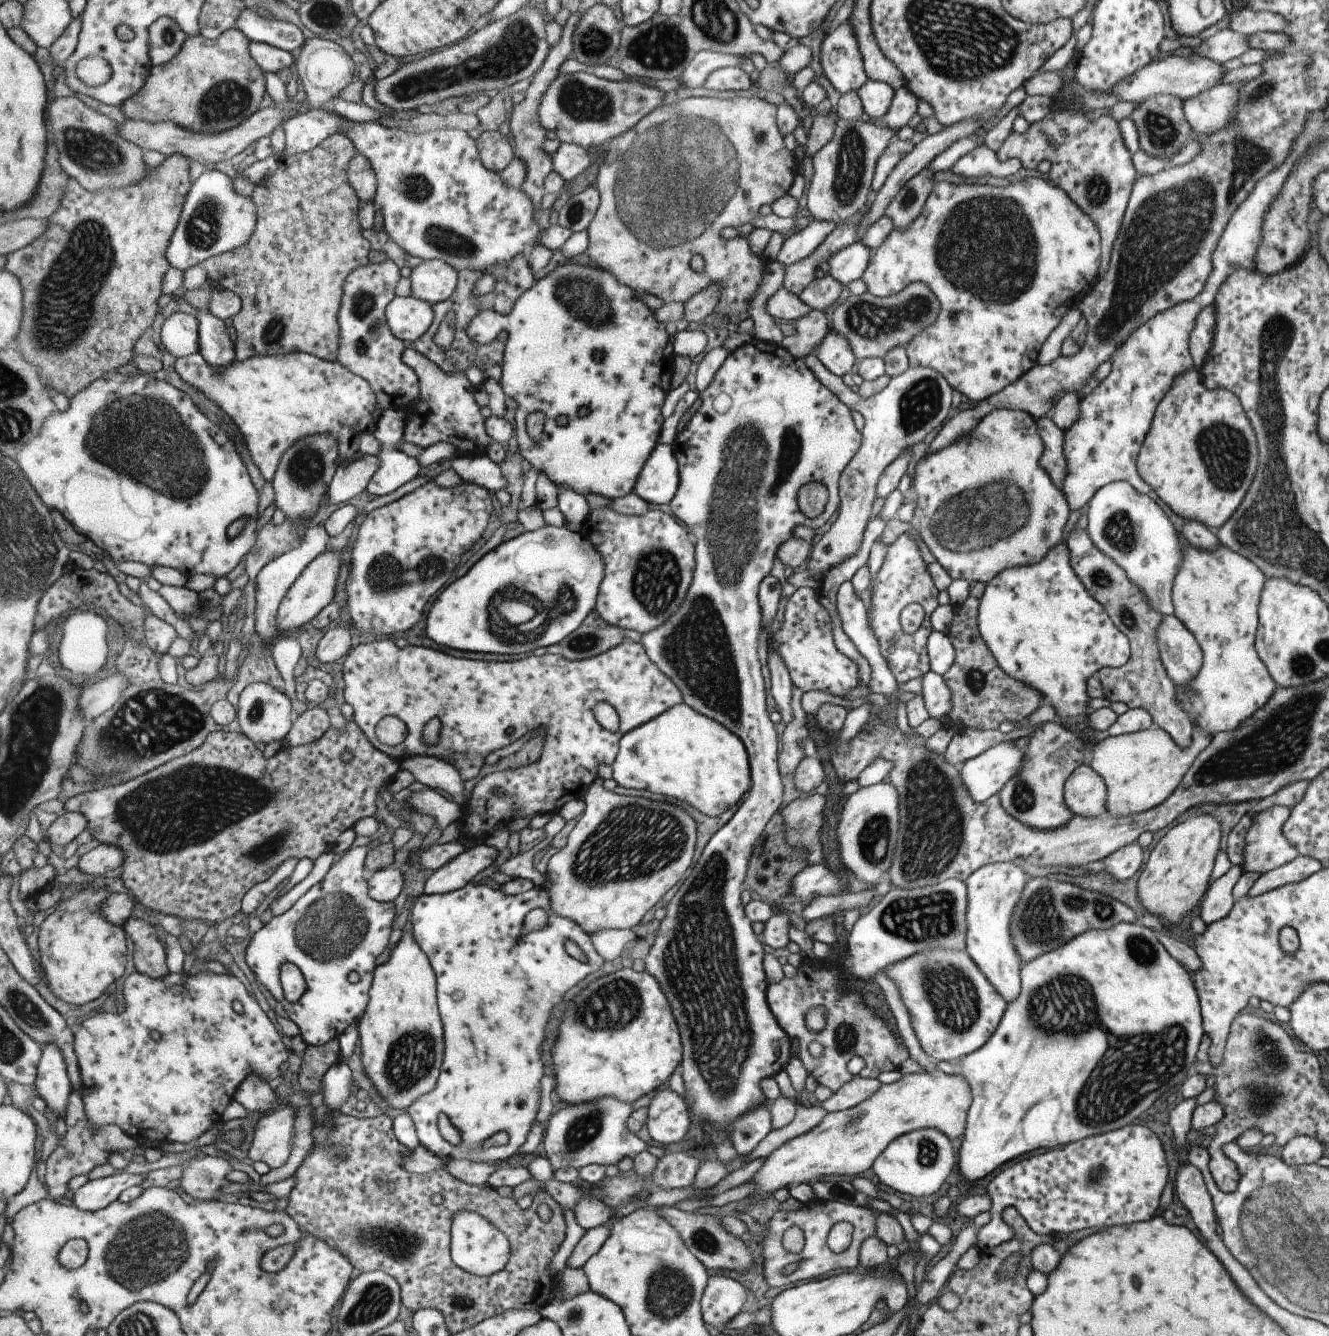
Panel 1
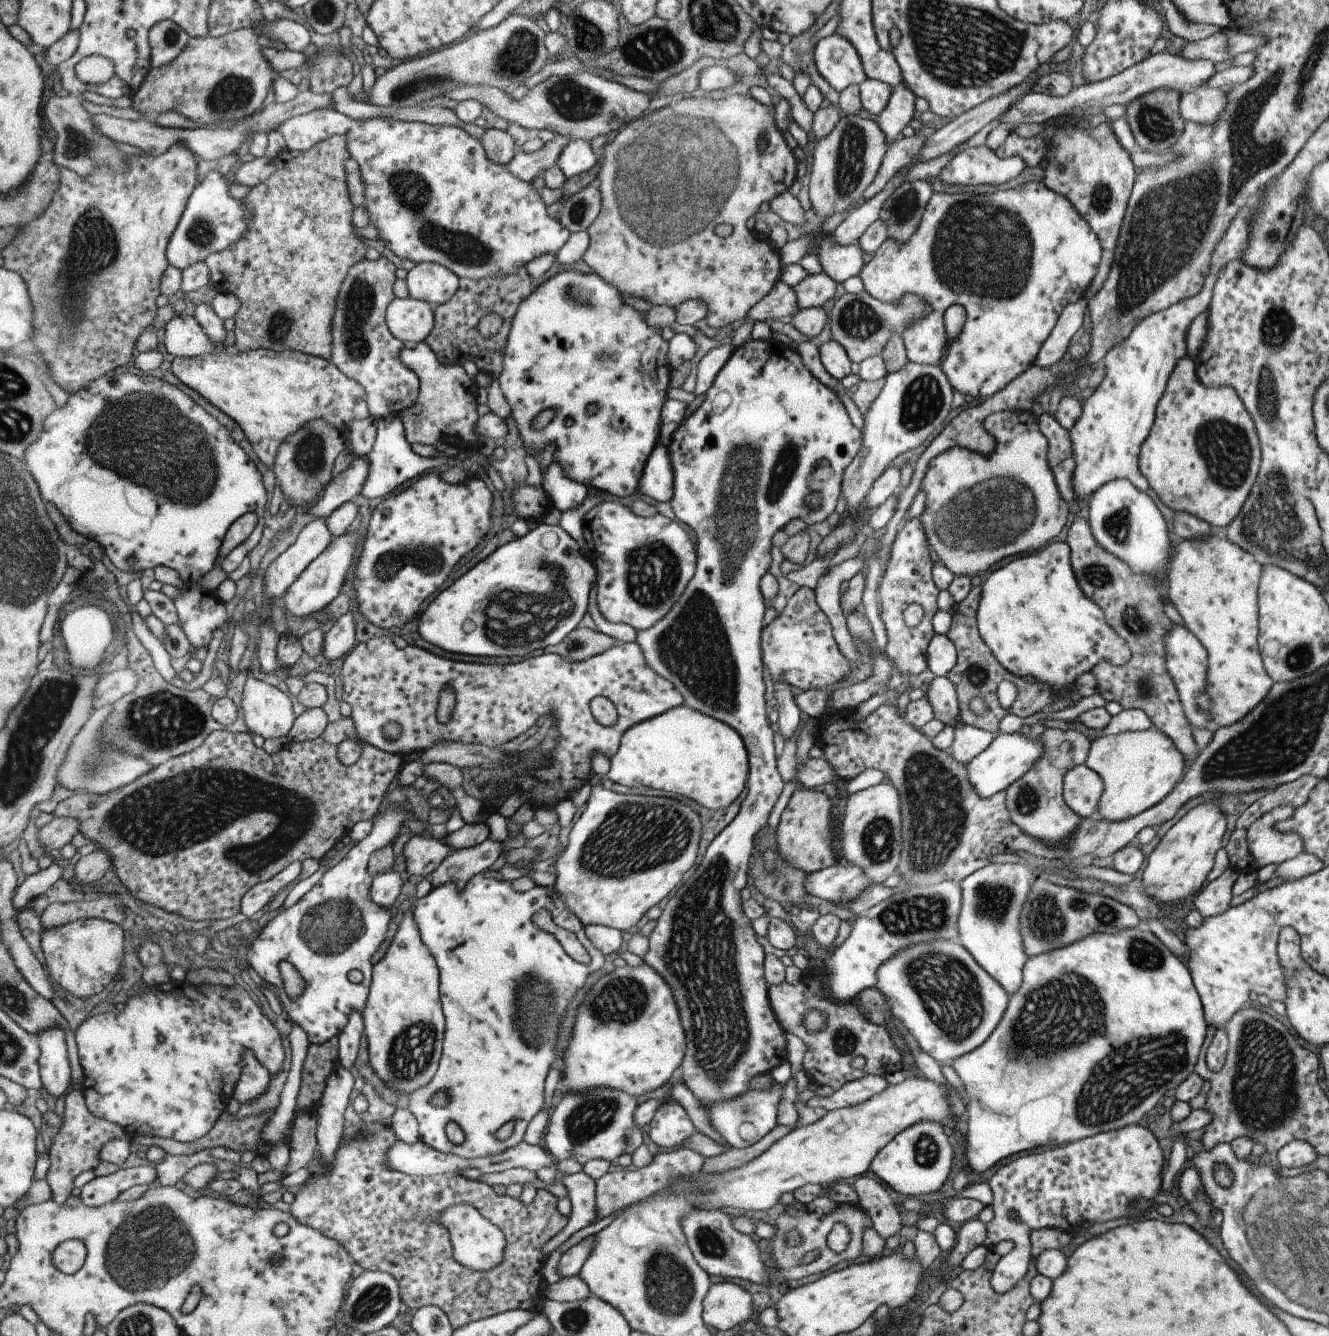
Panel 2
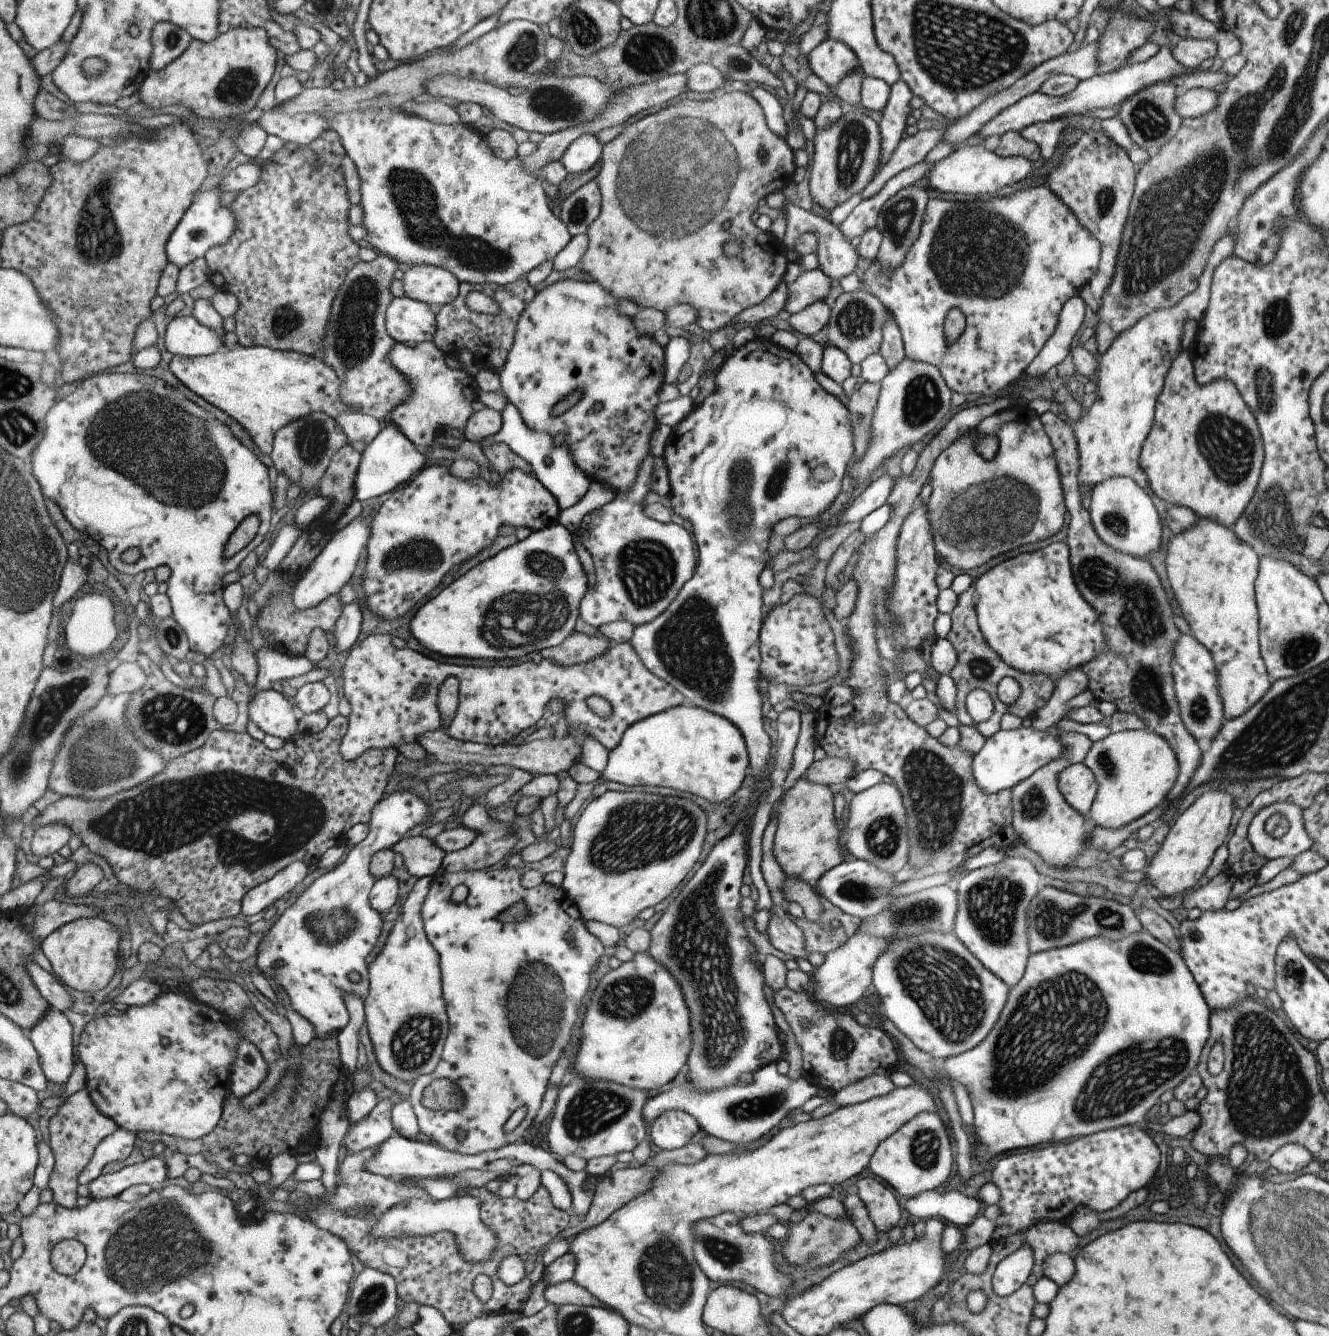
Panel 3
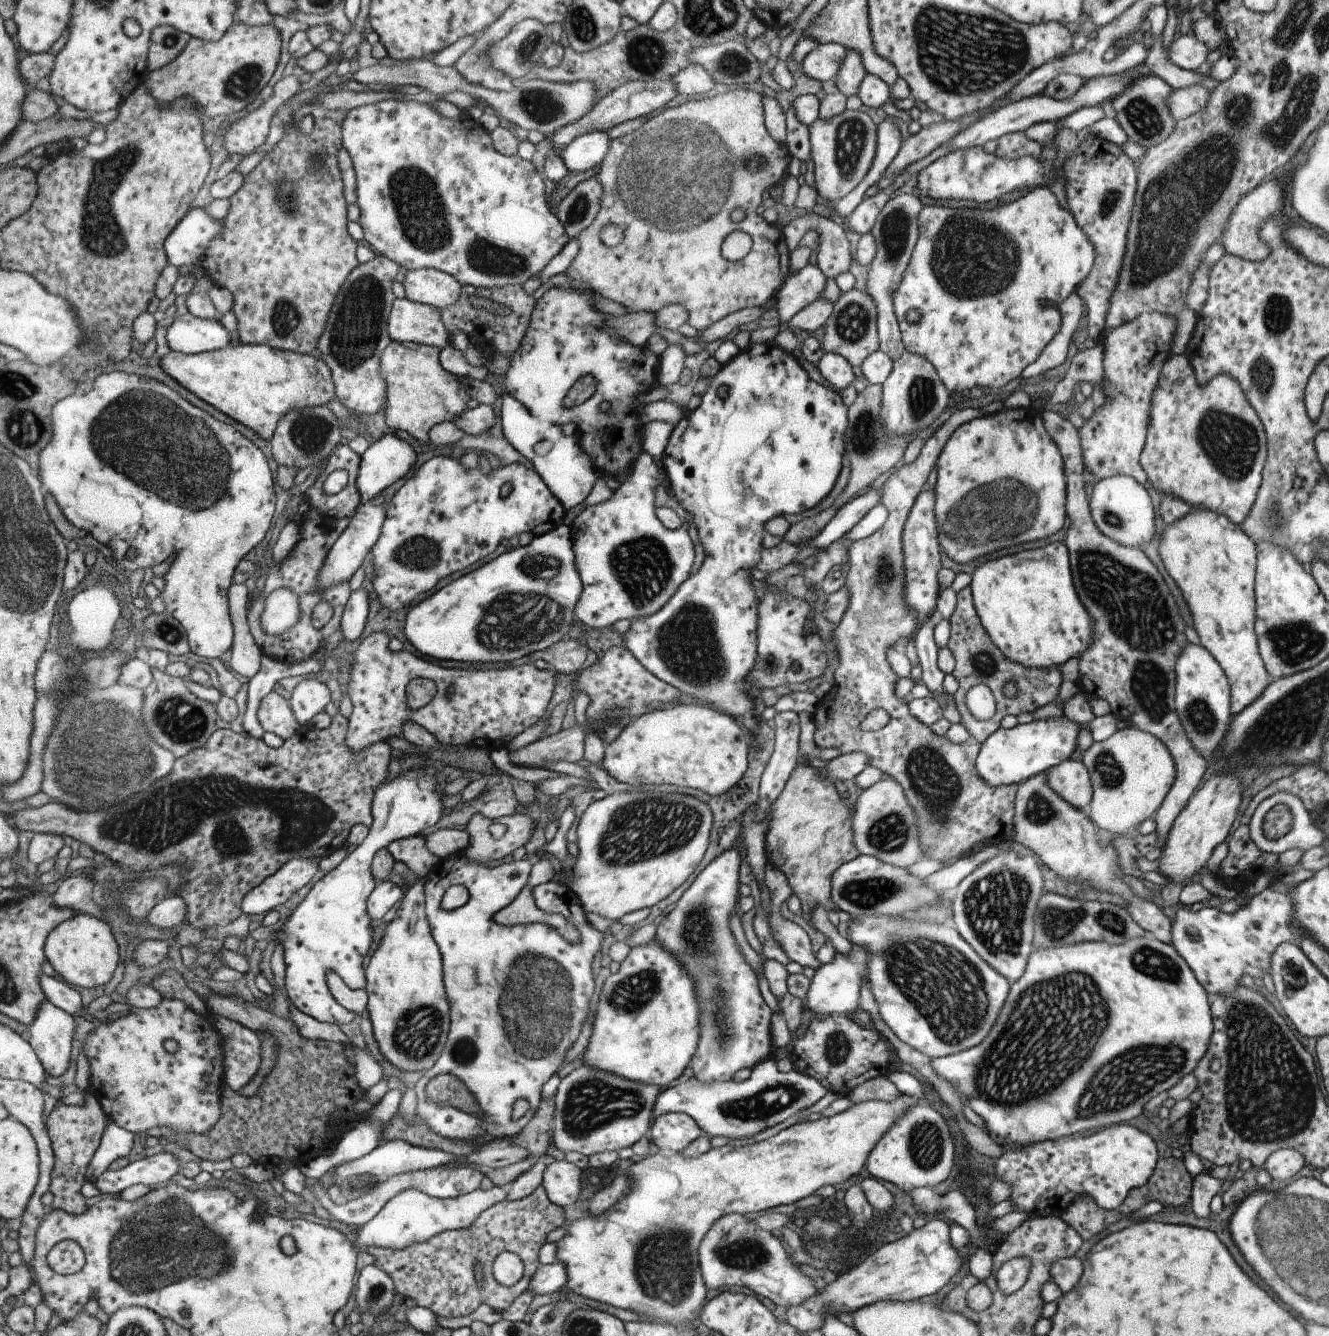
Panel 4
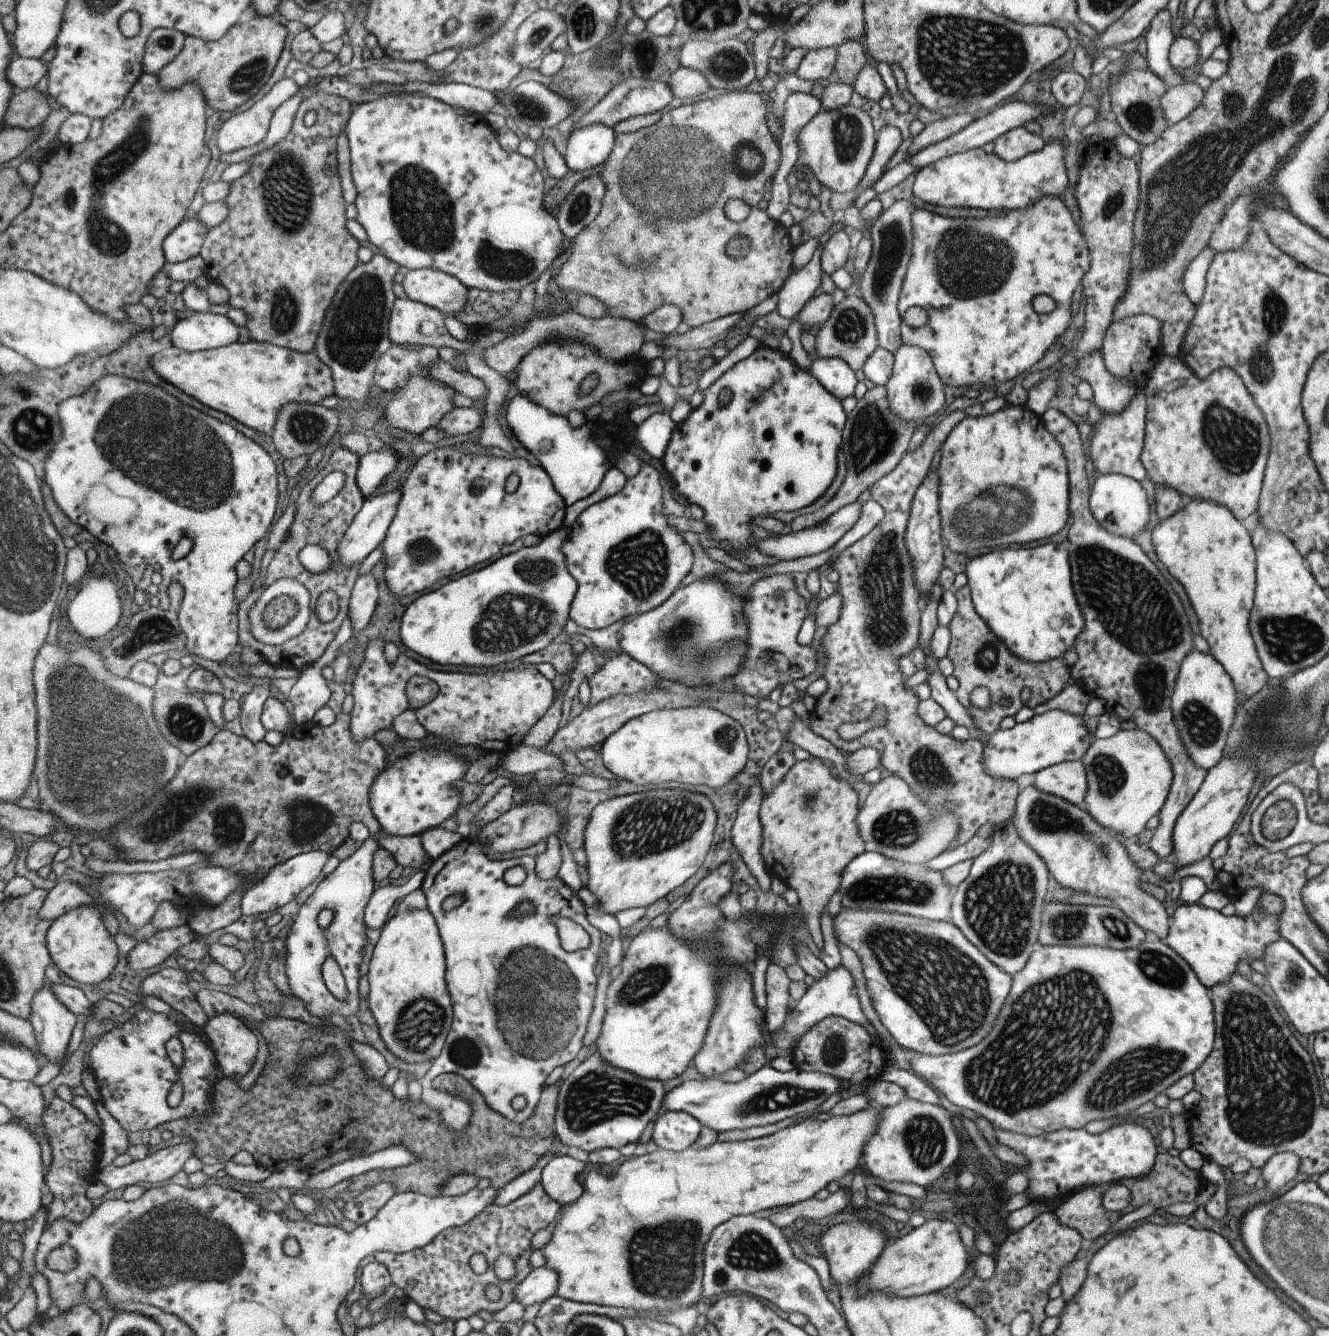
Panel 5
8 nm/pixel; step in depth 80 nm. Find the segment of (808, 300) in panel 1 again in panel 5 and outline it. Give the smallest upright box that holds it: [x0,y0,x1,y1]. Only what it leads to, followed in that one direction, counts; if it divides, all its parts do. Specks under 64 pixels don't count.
[776,246,822,318]

